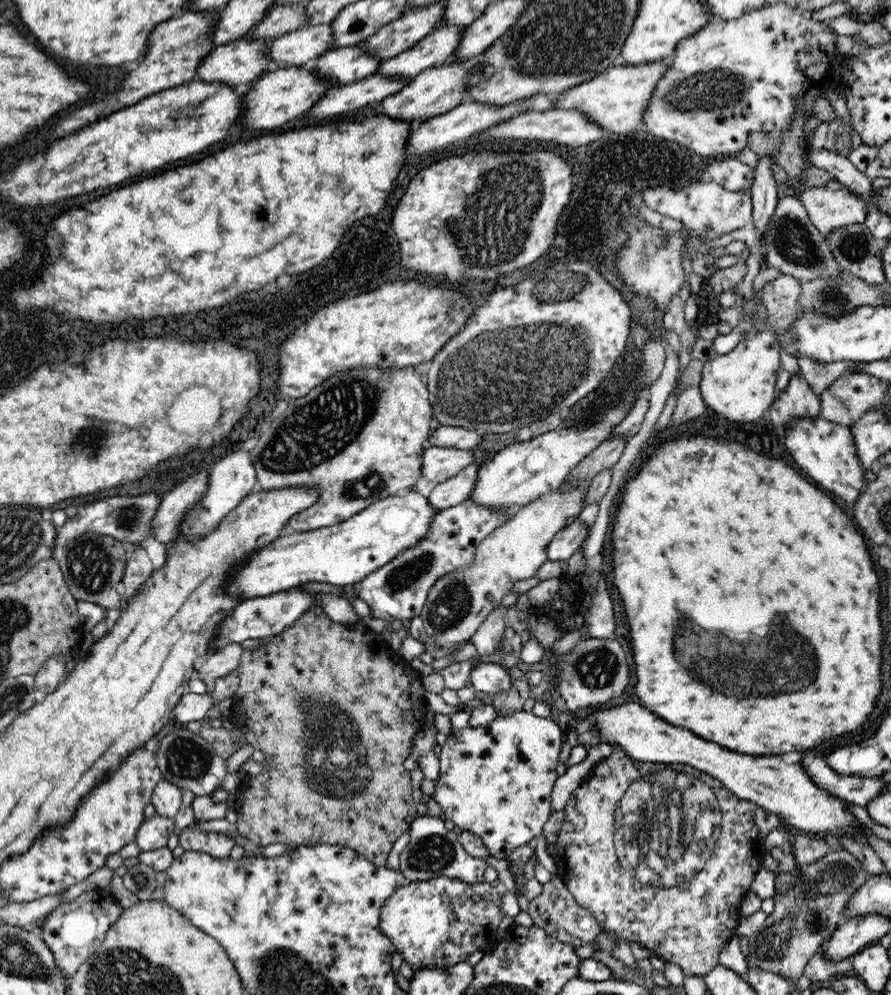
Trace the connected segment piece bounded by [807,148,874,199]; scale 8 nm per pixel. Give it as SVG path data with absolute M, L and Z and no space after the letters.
M810 148L807 152L807 160L816 168L823 168L830 176L838 179L840 183L857 192L857 194L865 196L866 199L870 199L870 194L874 194L872 179L860 172L848 157L824 148Z

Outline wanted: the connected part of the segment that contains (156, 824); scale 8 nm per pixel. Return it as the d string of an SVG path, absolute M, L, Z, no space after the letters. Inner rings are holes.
M156 814L145 820L140 826L140 829L136 832L135 841L140 850L144 852L158 850L158 848L166 847L168 838L172 836L175 828L174 819Z

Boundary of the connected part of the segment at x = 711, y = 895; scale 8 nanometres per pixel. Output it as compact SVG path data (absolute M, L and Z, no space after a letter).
M620 748L611 755L608 756L604 761L600 762L598 766L595 766L584 782L572 793L570 800L568 800L564 809L564 821L560 832L558 832L558 839L555 844L555 851L553 852L553 859L555 860L557 866L556 876L561 877L561 879L566 883L568 890L572 893L572 896L576 899L576 903L582 908L588 909L594 918L598 921L598 924L602 929L608 930L609 932L614 932L614 935L618 939L624 941L633 940L634 942L639 942L642 947L645 947L650 953L663 959L667 963L676 964L682 968L685 975L688 976L704 976L708 972L712 971L714 967L719 965L719 954L723 949L723 946L735 935L736 927L738 926L739 920L742 918L740 903L742 902L742 897L751 890L751 884L754 882L754 877L756 873L763 866L763 855L765 836L760 833L756 821L754 821L754 809L758 807L753 802L738 798L734 793L730 792L724 785L712 776L707 775L701 770L694 769L693 767L688 767L684 764L671 764L665 763L649 763L649 762L639 762L638 760L633 760L630 756L624 753Z

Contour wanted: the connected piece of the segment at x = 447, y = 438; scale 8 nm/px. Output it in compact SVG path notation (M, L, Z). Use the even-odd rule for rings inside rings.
M439 425L430 432L430 438L426 446L438 446L456 449L472 449L482 442L482 432L453 427L450 425Z

